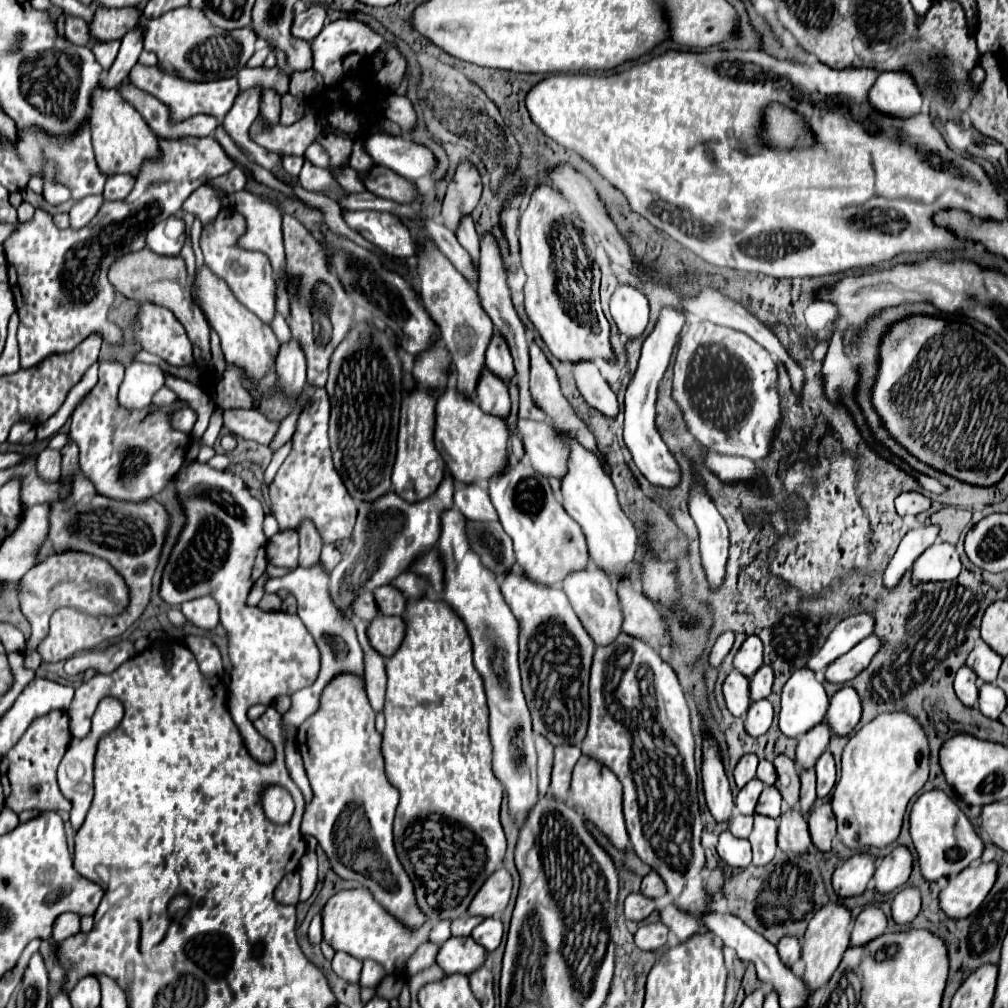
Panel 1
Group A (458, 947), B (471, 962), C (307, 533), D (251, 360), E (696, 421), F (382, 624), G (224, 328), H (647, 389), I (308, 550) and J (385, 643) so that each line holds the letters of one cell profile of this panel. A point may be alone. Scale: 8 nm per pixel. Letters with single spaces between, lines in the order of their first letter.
A B
C I
D G
E
F J
H

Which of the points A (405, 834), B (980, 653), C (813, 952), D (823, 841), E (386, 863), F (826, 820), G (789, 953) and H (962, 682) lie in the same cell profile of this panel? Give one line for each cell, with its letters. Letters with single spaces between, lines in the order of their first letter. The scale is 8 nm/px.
A
B
C
D F
E
G
H

